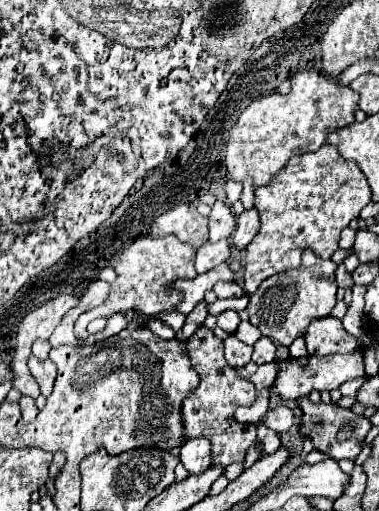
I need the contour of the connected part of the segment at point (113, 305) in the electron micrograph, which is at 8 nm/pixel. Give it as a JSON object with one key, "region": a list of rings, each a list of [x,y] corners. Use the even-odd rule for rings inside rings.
{"region":[[[141,236],[141,238],[137,238],[127,250],[121,252],[121,256],[115,264],[117,280],[115,280],[115,286],[111,288],[109,300],[105,300],[101,306],[81,314],[75,322],[75,334],[79,338],[87,338],[87,324],[93,318],[111,316],[115,312],[141,310],[147,316],[155,316],[163,310],[175,310],[175,306],[181,298],[177,292],[173,292],[173,294],[165,292],[165,286],[177,278],[197,276],[197,272],[193,268],[193,260],[195,260],[195,248],[189,248],[177,236],[165,236],[165,238]]]}

